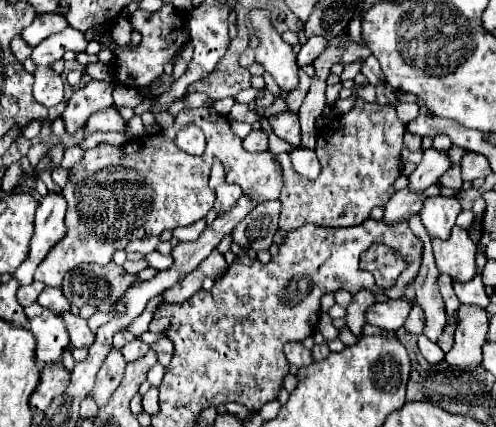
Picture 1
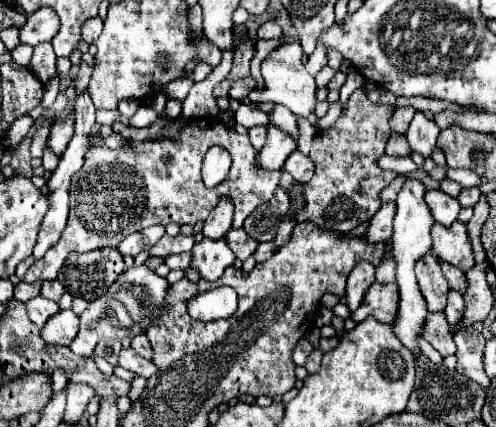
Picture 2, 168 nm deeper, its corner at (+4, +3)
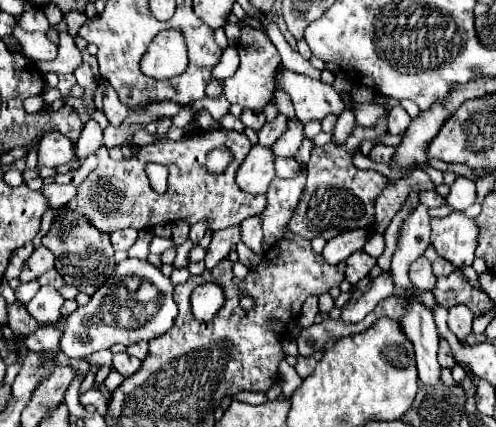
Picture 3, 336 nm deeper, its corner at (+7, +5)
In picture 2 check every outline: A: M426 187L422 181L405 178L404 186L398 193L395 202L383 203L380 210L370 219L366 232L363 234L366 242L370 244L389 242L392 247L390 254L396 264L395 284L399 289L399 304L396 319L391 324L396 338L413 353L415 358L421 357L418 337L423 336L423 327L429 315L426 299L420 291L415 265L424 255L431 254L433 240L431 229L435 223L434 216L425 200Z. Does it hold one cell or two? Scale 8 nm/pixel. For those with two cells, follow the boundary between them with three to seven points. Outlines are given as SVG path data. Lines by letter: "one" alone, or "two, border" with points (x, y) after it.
A: two, border (395, 202), (396, 210), (392, 220), (392, 231), (389, 241)

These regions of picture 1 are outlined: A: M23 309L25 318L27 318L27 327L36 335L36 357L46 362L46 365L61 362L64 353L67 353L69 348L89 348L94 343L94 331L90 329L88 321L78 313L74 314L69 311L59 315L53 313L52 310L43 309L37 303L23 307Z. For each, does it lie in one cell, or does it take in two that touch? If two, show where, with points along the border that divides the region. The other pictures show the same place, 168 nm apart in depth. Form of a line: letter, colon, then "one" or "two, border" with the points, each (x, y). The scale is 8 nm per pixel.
A: two, border (61, 315), (60, 317), (65, 324), (69, 336), (70, 347)

